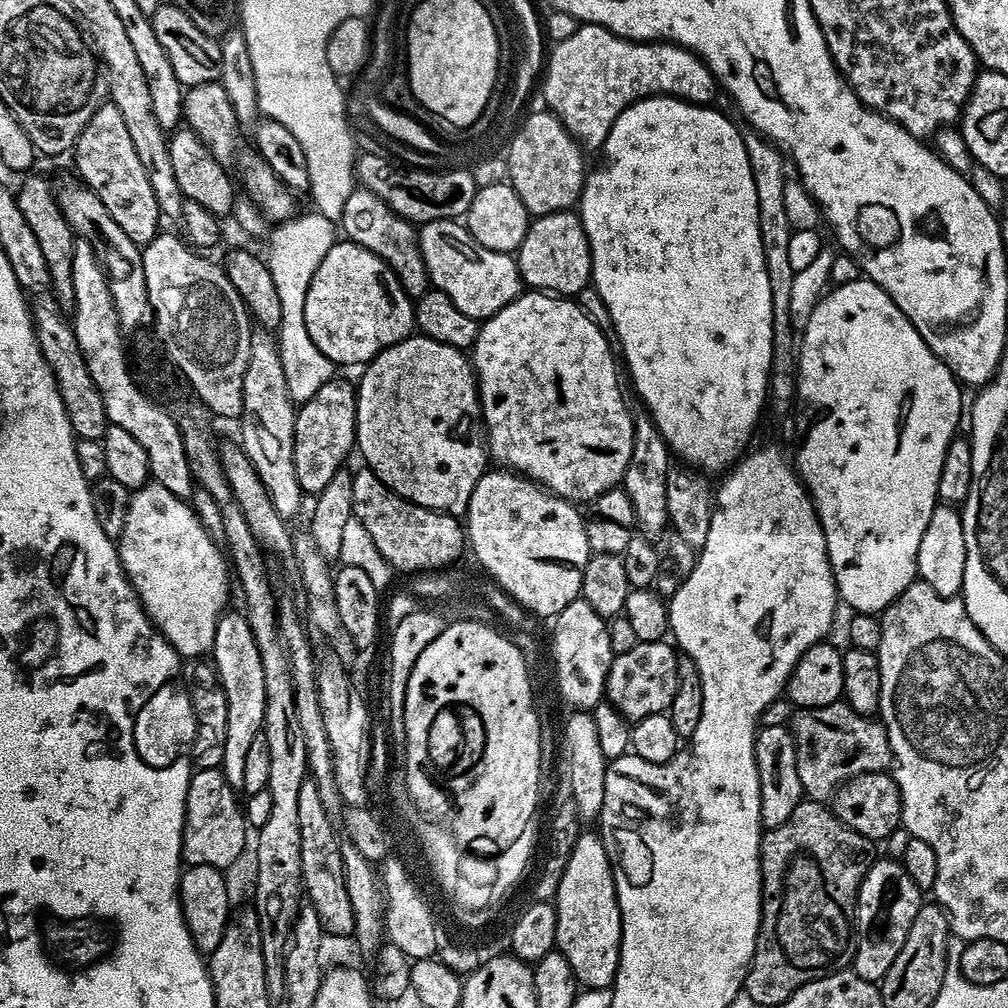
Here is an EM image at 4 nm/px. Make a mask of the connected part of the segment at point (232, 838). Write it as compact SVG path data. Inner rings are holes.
M196 768L193 771L186 790L182 838L182 860L185 865L197 864L228 870L243 854L249 829L246 827L241 797L236 796L239 796L237 789L226 782L220 768Z

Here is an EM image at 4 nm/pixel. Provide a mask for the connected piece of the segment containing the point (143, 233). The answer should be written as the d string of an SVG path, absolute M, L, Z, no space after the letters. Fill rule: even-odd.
M105 102L98 110L94 110L90 122L86 122L82 134L76 140L75 156L76 172L81 176L77 177L85 188L89 188L100 199L102 206L106 206L110 218L114 218L114 222L118 222L118 226L122 226L122 230L126 230L126 235L136 244L143 246L153 240L162 228L160 207L154 198L154 189L150 187L150 181L146 179L146 169L142 167L142 161L134 150L134 141L130 138L130 133L126 131L118 106Z

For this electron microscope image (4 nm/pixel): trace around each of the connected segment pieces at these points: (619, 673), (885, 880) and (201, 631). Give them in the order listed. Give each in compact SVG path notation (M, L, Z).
M656 640L653 644L636 642L633 645L633 648L625 652L617 651L613 655L604 687L607 703L614 705L629 722L646 718L646 714L668 711L676 693L678 659L677 649L664 640Z
M873 859L872 865L866 869L864 880L860 884L860 889L856 895L855 915L858 919L854 924L854 955L850 961L851 971L857 972L862 978L879 982L884 979L886 970L894 966L894 958L898 958L898 950L902 950L902 945L906 942L906 934L910 934L910 926L914 926L914 918L918 915L918 910L922 903L922 890L906 874L903 863L896 860Z
M149 482L128 497L126 522L118 541L120 561L153 628L161 632L181 658L200 658L211 653L216 627L228 600L230 564L222 548L213 542L187 499L170 494L166 486Z

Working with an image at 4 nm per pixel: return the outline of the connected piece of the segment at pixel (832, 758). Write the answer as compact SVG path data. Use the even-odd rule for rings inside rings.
M837 702L817 708L796 708L790 721L796 743L796 769L809 800L828 802L843 784L863 772L891 769L890 738L883 724L871 715L856 712L848 703Z

